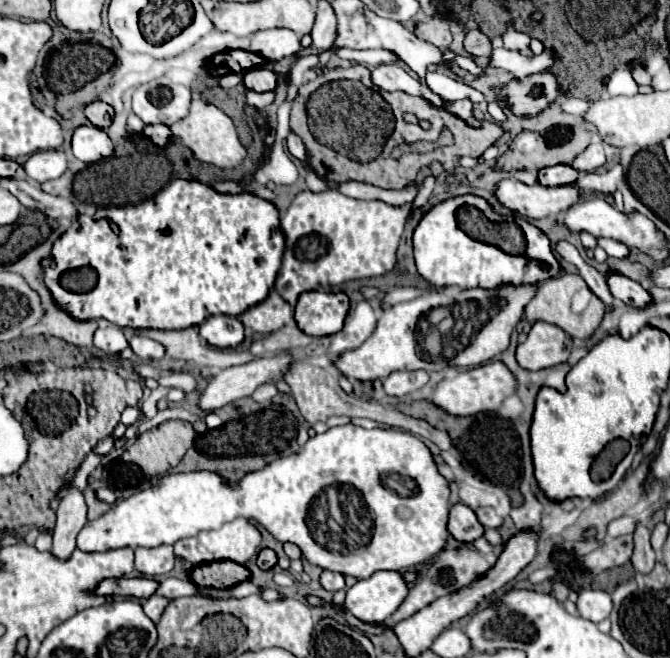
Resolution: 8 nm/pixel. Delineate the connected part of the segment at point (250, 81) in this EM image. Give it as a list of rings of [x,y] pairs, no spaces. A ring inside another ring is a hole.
[[[259,67],[259,69],[249,69],[243,73],[243,85],[251,91],[275,91],[277,87],[277,77],[273,71]]]

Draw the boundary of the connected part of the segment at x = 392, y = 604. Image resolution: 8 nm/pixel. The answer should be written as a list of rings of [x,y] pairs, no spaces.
[[[379,571],[347,589],[345,607],[363,623],[381,623],[407,597],[407,583],[401,573]]]

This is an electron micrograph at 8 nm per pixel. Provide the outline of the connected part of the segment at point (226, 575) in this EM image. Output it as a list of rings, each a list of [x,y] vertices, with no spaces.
[[[211,561],[211,563],[203,563],[203,565],[195,565],[189,573],[191,581],[195,581],[195,585],[199,587],[217,587],[217,589],[225,589],[231,585],[237,585],[245,579],[249,579],[249,569],[233,563],[233,561]]]

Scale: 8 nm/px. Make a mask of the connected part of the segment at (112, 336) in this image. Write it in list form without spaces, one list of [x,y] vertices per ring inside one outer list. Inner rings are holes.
[[[105,325],[105,327],[99,327],[95,331],[95,337],[93,337],[93,345],[109,355],[117,355],[119,351],[123,351],[129,343],[125,339],[125,333],[115,327],[115,325]]]

